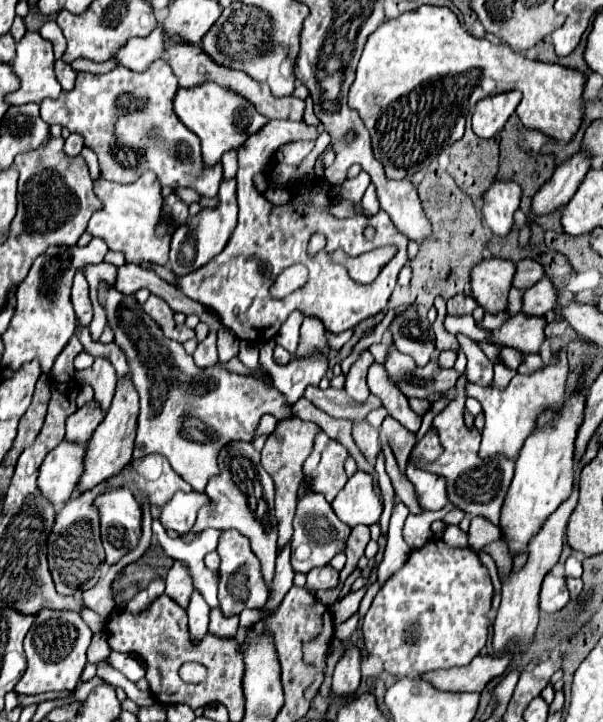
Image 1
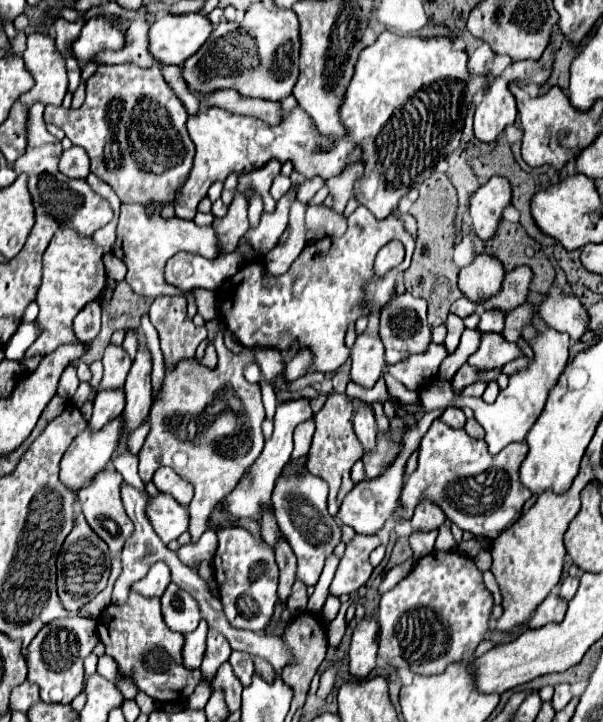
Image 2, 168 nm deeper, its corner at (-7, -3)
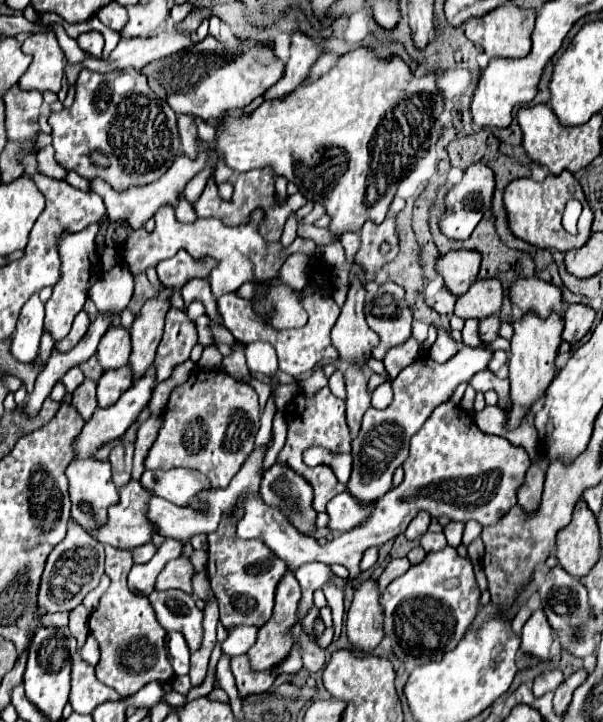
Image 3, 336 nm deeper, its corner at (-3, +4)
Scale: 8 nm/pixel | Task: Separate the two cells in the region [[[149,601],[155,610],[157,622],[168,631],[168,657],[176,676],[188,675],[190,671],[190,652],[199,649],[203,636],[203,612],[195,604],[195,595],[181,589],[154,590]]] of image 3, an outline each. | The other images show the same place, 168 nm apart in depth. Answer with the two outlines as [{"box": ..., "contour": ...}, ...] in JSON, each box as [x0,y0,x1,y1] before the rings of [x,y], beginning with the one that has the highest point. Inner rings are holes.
[{"box":[148,589,204,652],"contour":[[[164,589],[154,590],[148,598],[157,622],[168,632],[180,631],[187,640],[190,652],[199,649],[204,616],[195,604],[195,595],[181,589]]]},{"box":[167,631,190,676],"contour":[[[180,631],[168,632],[167,648],[168,657],[176,676],[188,675],[190,671],[190,649],[187,640]]]}]

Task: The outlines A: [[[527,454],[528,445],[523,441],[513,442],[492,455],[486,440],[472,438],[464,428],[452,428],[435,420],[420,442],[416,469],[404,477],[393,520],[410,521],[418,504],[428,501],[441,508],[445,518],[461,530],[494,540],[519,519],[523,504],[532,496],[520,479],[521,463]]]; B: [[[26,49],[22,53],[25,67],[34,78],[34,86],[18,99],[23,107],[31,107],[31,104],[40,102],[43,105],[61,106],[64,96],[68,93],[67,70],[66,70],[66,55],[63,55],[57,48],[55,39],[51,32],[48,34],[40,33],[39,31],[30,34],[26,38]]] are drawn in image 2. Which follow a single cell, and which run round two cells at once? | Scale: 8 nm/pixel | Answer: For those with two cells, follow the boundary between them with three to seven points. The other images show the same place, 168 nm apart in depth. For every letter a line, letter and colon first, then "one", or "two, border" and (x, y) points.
A: one
B: one

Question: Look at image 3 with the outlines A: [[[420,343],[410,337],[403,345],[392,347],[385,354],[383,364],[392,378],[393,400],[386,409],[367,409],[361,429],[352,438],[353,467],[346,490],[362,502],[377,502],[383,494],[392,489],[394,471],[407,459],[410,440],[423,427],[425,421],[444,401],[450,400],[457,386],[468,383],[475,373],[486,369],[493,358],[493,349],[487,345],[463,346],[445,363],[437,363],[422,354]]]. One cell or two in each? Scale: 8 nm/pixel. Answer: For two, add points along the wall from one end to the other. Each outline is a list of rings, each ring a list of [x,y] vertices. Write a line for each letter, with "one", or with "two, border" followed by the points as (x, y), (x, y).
A: two, border (422, 354), (407, 365), (392, 378)

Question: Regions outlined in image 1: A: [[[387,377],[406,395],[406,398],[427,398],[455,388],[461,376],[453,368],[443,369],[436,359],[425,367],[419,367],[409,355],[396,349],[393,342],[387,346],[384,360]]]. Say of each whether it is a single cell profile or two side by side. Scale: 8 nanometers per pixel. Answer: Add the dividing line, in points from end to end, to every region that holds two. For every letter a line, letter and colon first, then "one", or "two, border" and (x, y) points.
A: one

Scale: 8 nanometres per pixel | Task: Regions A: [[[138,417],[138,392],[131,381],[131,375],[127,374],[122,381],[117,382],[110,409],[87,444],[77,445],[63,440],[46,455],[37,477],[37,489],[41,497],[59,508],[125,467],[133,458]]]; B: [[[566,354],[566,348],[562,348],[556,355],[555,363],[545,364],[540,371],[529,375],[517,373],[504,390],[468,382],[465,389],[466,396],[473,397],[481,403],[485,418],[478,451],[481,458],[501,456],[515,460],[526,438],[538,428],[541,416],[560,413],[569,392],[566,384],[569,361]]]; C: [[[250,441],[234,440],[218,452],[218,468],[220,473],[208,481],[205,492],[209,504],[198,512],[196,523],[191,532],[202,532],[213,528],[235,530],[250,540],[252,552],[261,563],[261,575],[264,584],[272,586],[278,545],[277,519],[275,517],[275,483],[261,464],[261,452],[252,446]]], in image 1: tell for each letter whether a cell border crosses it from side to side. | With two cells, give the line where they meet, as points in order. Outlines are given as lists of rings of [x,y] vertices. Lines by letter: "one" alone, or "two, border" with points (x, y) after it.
A: two, border (87, 444), (83, 455), (83, 468), (71, 493), (71, 498)
B: one
C: one

